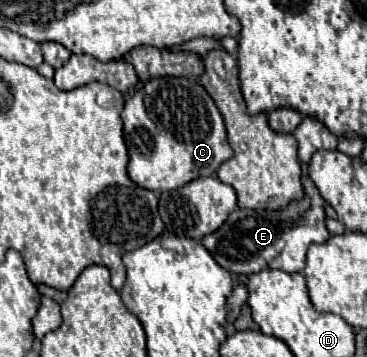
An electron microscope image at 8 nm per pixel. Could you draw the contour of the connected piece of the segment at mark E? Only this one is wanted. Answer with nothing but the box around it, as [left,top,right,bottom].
[203,175,329,275]

